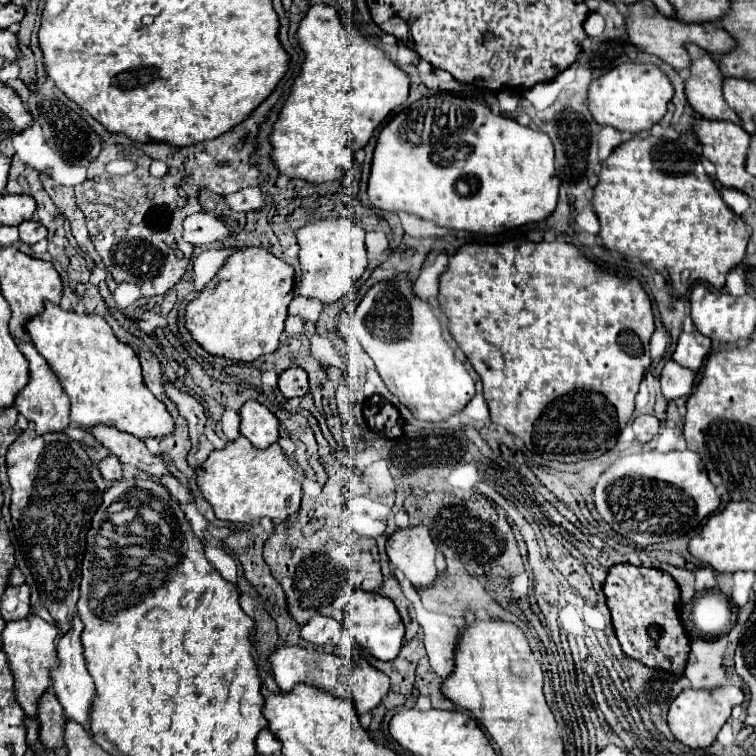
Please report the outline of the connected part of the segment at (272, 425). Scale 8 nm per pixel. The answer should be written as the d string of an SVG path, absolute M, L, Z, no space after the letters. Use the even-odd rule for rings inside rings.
M248 400L240 410L240 432L256 446L268 448L278 440L278 418L260 402Z

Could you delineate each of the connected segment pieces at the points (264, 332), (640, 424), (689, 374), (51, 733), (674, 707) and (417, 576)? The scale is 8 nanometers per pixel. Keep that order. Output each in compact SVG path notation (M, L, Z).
M264 248L236 250L202 294L186 306L186 328L216 356L252 362L278 348L288 318L294 268Z
M638 416L634 422L632 422L632 428L634 428L634 434L640 442L648 442L656 432L658 432L658 418L656 416Z
M668 360L660 374L660 386L662 386L664 398L676 400L682 396L690 396L690 392L694 388L694 378L696 378L696 374L692 370L676 364L674 360Z
M48 690L40 698L40 710L38 710L38 740L46 750L56 750L64 746L64 732L66 732L66 716L64 708L60 706L58 698Z
M720 686L716 690L682 690L676 700L670 704L668 710L668 726L674 734L674 738L678 738L682 744L690 746L690 748L706 748L710 746L720 728L724 726L724 722L730 718L732 708L742 704L744 694L738 686Z
M424 524L408 526L388 536L386 554L414 586L432 586L436 578L436 546Z

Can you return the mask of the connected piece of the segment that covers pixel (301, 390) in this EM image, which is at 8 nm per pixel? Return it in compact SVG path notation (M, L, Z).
M288 368L278 378L278 388L284 398L304 396L308 392L308 376L302 368Z

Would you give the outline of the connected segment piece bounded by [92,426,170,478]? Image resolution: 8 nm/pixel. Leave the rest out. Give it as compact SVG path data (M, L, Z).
M94 426L92 434L112 454L116 454L122 464L132 464L142 474L148 474L154 478L170 476L166 462L158 454L152 454L140 438L136 438L128 432L120 432L116 428L106 428L106 426Z

